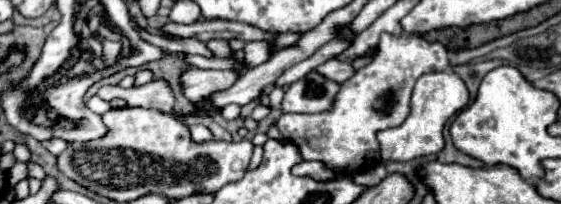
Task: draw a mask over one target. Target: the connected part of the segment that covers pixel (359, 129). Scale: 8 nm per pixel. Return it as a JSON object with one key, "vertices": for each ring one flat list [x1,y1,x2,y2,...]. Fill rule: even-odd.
{"vertices":[[382,33,380,43,378,43,378,53,368,63,366,67,358,69,350,81,344,81,338,97,334,99,334,109,332,111,322,111,322,113,308,113,308,115,282,115,276,123,280,133,288,137,292,143,298,145,300,153,304,159,318,159,324,165,330,165,334,171,340,173,358,173,364,169,370,169,380,163,380,147,376,141,376,131,388,129,388,127,398,127,410,113,410,95,414,89,414,81,424,75,424,73,434,73,434,71,444,71,448,65,448,49,440,41,428,41,420,35,388,35]]}

